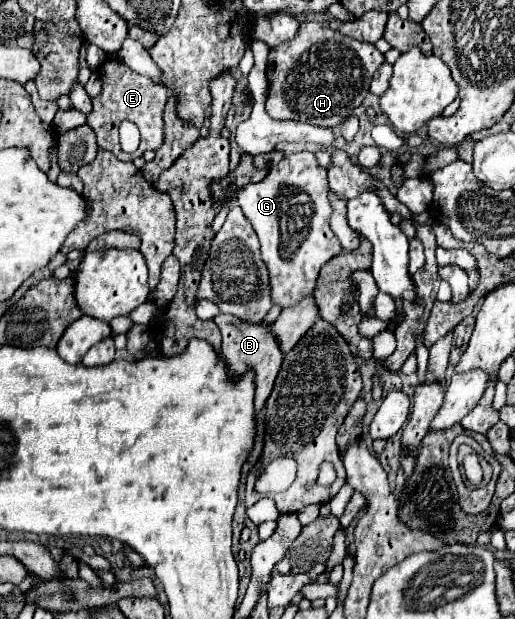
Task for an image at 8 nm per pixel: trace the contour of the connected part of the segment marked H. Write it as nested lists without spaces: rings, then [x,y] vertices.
[[[304,21],[294,39],[284,41],[278,47],[270,49],[268,55],[270,93],[266,101],[266,111],[272,119],[296,119],[320,127],[340,125],[344,119],[352,115],[356,107],[362,105],[364,97],[368,95],[372,75],[382,63],[384,63],[384,55],[372,43],[344,37],[338,29],[330,29],[316,21]]]

